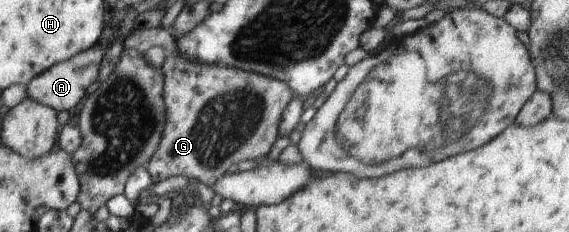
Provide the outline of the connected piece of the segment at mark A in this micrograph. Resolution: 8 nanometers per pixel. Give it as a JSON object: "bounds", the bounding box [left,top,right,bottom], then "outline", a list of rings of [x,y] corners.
{"bounds":[27,43,108,112],"outline":[[[95,43],[87,50],[77,53],[69,60],[58,62],[50,66],[45,72],[36,76],[27,85],[28,97],[41,105],[54,108],[57,112],[75,108],[84,95],[88,95],[96,86],[99,67],[103,56],[107,54],[108,48],[101,43]]]}

